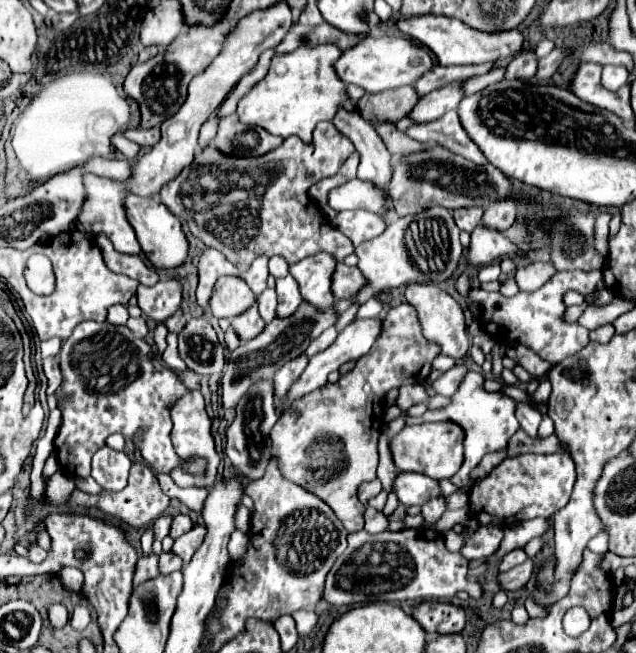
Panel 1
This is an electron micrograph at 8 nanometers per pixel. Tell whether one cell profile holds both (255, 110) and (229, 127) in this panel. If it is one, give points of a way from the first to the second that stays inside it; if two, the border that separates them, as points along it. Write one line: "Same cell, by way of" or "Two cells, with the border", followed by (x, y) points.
Two cells, with the border (236, 114), (238, 115), (239, 121), (242, 124), (262, 127), (263, 129), (265, 129), (265, 131), (271, 133), (271, 135), (276, 135), (284, 138)

